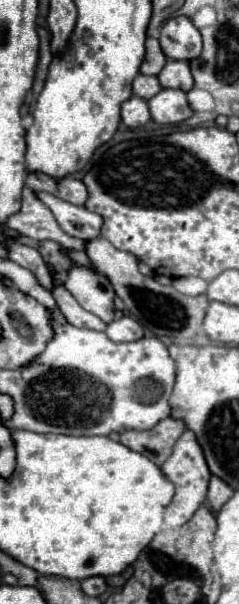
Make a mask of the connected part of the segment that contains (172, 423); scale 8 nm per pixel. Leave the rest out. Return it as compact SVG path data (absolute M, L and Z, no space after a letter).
M169 416L155 424L151 430L125 430L121 434L121 442L127 448L151 458L157 466L163 466L163 462L171 456L171 450L183 432L185 422Z

